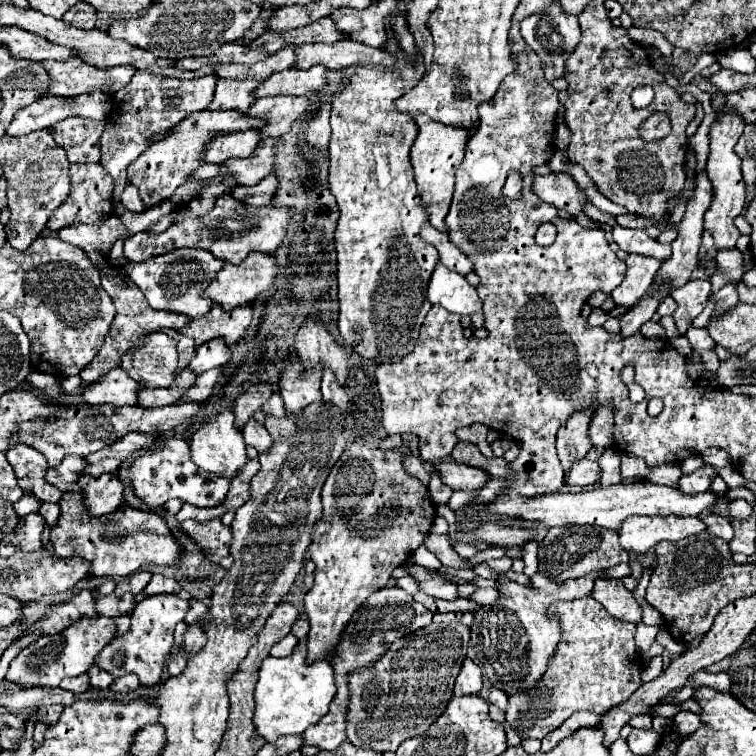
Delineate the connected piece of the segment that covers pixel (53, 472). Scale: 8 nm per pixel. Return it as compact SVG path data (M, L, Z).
M65 457L61 461L61 465L47 469L45 473L45 481L53 487L57 487L59 491L79 491L77 479L81 477L81 469L85 467L85 459L83 457Z

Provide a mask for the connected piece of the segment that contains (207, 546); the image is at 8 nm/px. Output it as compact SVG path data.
M213 519L209 523L197 523L197 521L183 521L179 523L179 529L193 537L197 547L205 553L205 557L211 563L219 563L223 557L229 555L231 545L231 529L225 527L219 519Z

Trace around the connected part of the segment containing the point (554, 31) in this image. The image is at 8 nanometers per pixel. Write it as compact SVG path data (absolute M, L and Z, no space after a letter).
M553 3L549 7L529 15L521 23L521 35L527 41L527 45L541 57L543 73L545 73L545 77L549 81L565 75L565 59L567 59L567 55L563 51L575 51L577 43L581 41L581 29L579 29L577 17L575 15L567 15L565 9L559 3Z

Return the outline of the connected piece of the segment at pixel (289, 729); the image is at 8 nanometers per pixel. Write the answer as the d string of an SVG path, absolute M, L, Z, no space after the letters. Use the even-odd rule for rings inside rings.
M307 637L299 639L293 653L287 657L267 657L259 669L255 687L255 731L267 743L283 735L301 735L309 725L319 721L329 711L337 693L333 667L327 659L307 663Z

